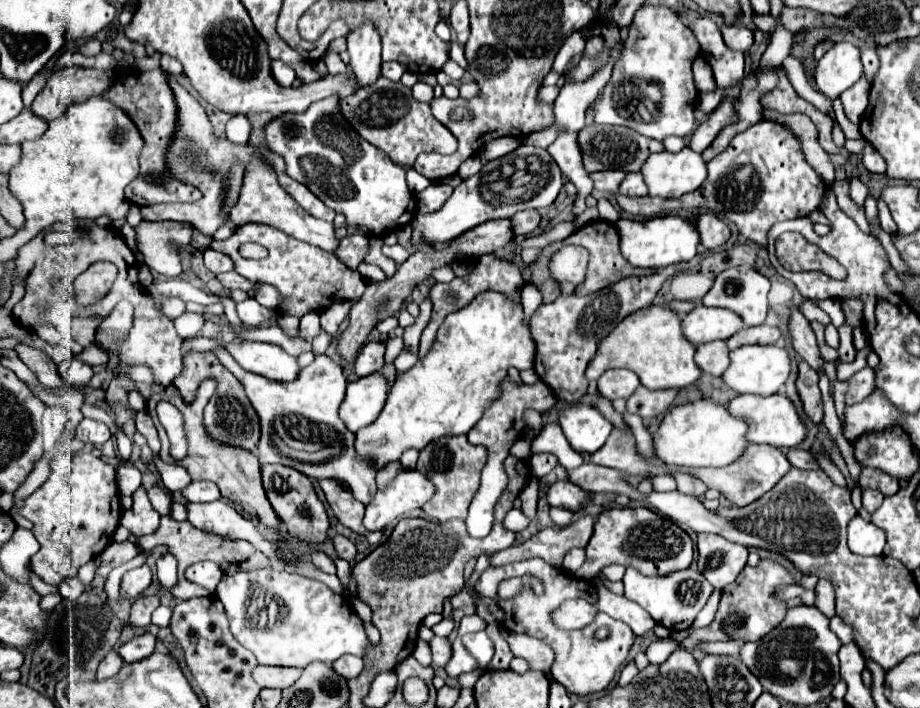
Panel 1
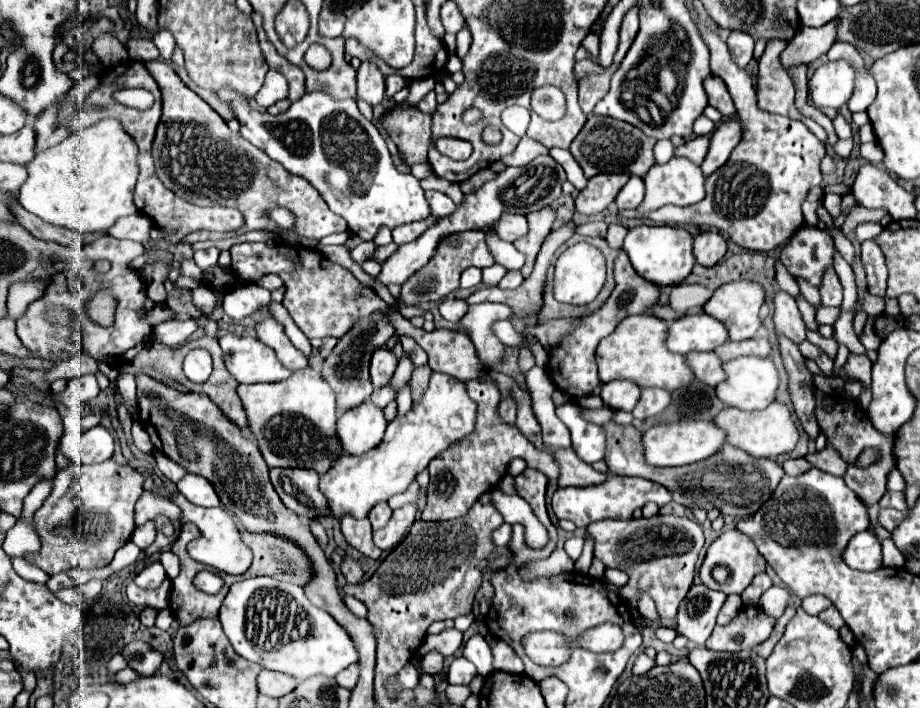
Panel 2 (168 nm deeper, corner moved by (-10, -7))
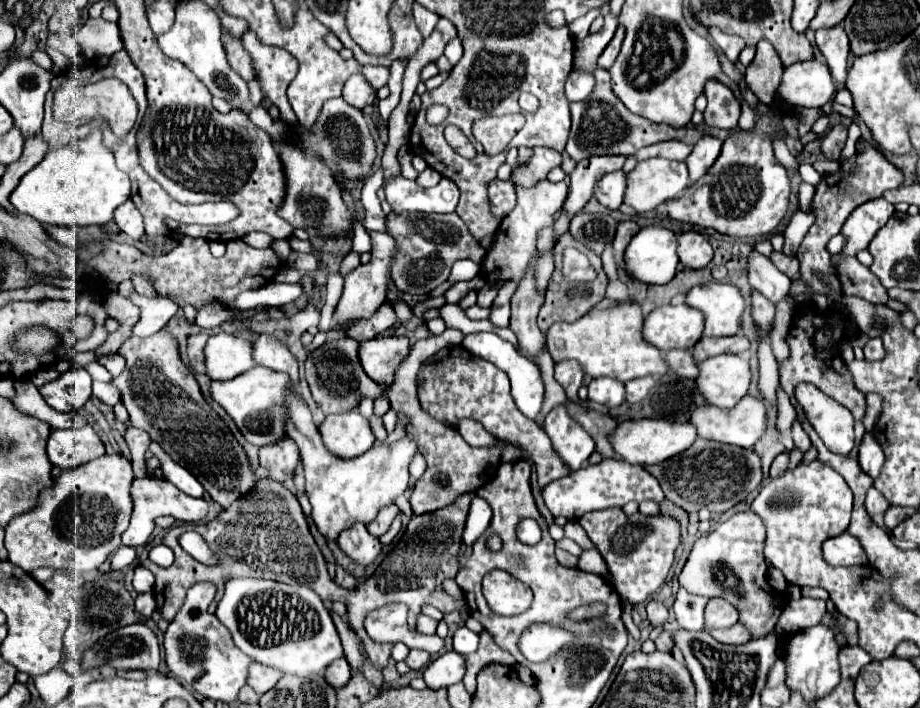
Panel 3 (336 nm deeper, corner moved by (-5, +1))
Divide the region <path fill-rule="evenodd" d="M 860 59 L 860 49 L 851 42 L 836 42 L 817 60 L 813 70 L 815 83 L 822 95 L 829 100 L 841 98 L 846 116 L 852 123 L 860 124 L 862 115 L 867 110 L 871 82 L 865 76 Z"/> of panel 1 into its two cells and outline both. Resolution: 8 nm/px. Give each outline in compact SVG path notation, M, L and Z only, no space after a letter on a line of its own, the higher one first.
M836 42L817 60L813 76L821 94L833 100L855 86L863 69L860 49L851 42Z
M862 72L861 78L855 83L855 86L845 90L845 92L840 95L841 103L843 103L842 105L845 109L844 112L852 123L860 124L862 115L867 110L871 84L865 76L865 72Z

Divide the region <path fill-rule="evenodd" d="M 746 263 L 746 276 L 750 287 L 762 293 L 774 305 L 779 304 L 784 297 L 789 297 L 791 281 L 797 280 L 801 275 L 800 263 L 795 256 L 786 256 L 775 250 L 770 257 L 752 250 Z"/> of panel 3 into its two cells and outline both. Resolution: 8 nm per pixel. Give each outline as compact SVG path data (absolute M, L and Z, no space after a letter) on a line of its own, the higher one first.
M752 250L746 263L746 276L752 289L762 293L774 305L779 304L784 297L789 297L791 280L772 264L769 257Z
M773 250L769 258L772 264L785 273L791 281L797 280L801 275L800 263L795 256L786 256L783 252Z

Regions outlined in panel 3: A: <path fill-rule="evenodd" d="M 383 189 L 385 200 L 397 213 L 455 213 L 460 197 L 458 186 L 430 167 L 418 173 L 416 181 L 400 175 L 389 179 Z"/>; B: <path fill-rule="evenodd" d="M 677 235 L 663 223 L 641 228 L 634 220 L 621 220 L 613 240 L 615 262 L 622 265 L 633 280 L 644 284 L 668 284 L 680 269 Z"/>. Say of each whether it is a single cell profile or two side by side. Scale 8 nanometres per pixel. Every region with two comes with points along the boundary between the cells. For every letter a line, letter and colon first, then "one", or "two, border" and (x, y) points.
A: two, border (442, 177), (436, 184), (426, 188), (414, 181)
B: two, border (641, 228), (626, 243), (622, 264)

